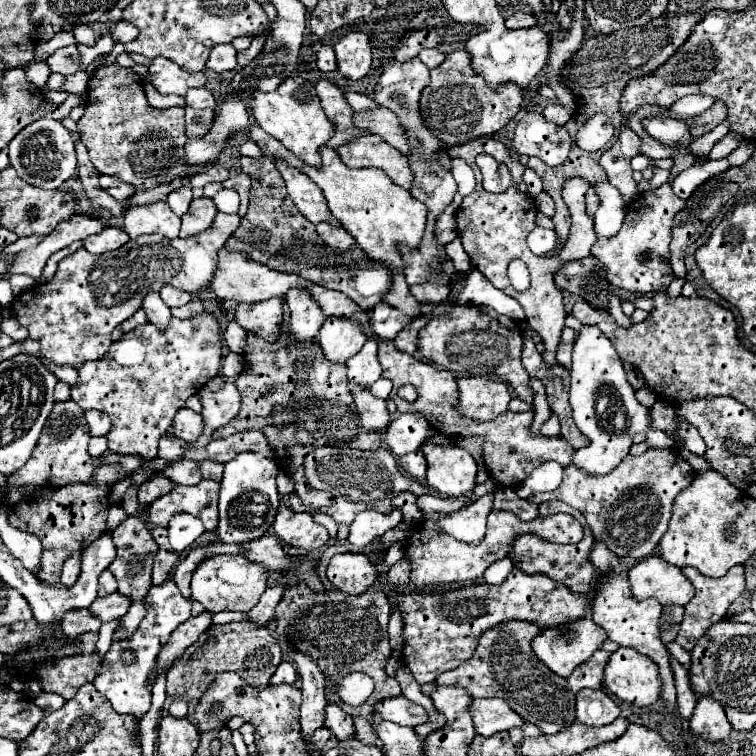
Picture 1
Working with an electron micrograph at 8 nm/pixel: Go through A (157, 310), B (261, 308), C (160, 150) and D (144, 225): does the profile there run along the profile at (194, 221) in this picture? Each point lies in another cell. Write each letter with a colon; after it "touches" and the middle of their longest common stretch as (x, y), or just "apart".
A: apart
B: apart
C: apart
D: touches (179, 227)

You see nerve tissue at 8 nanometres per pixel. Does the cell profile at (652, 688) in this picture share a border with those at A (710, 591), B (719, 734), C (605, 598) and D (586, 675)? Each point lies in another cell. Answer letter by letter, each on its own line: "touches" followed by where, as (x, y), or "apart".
A: apart
B: apart
C: touches (652, 661)
D: touches (603, 670)

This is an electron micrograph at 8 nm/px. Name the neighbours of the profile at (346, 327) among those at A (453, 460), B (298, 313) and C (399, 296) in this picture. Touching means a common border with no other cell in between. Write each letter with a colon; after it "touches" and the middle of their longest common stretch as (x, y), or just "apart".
A: apart
B: touches (320, 327)
C: apart

